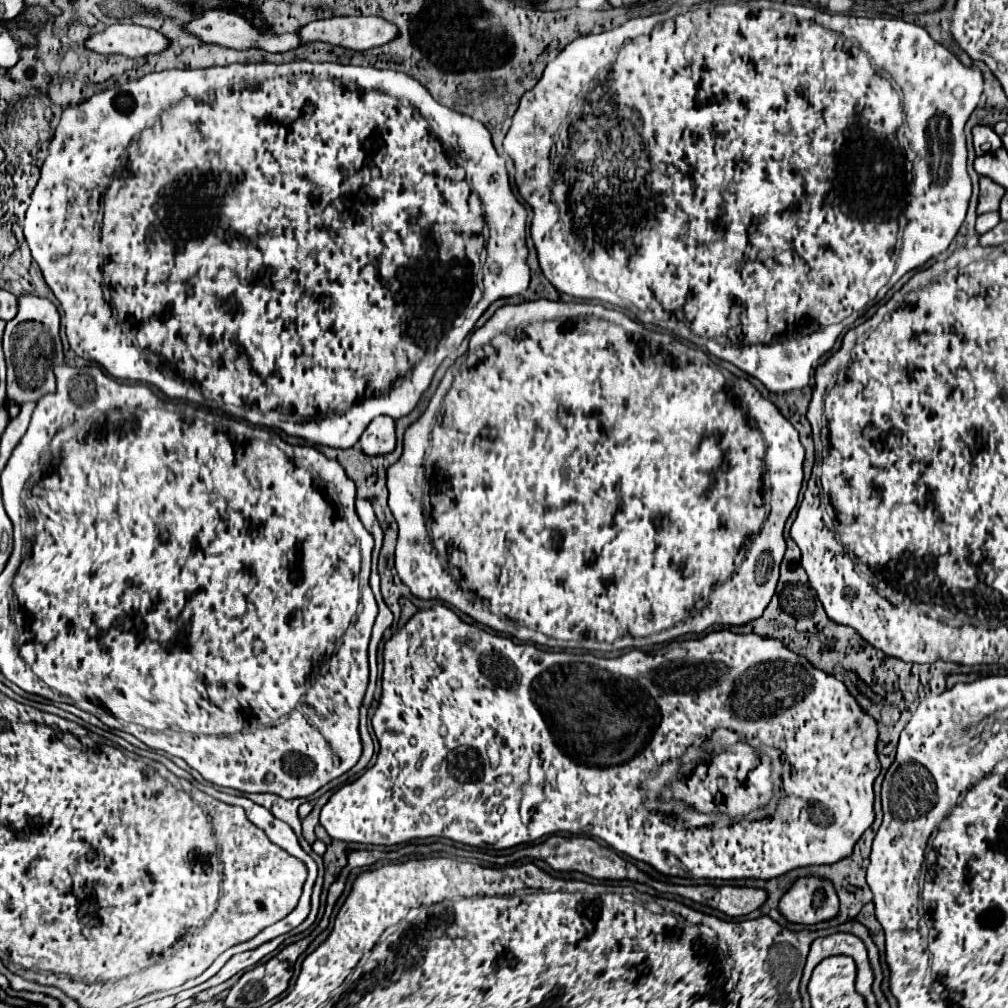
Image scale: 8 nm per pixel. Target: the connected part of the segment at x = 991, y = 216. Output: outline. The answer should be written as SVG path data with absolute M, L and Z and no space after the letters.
M988 212L988 214L982 214L982 216L978 216L978 218L976 218L976 232L978 232L978 234L984 234L984 232L992 230L998 222L1000 222L998 212Z

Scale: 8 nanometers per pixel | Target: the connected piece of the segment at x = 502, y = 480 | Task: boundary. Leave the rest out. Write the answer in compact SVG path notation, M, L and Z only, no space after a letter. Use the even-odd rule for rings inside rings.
M534 300L534 302L522 302L522 304L506 304L506 306L502 306L502 308L498 308L498 310L496 310L496 312L494 312L494 316L492 316L492 318L490 318L490 320L488 320L488 322L486 322L486 324L484 324L484 326L482 326L482 328L478 328L478 330L474 330L474 332L472 332L472 336L470 336L470 340L469 340L469 347L468 347L468 352L466 352L466 354L464 354L464 356L462 356L462 358L458 358L458 360L456 360L456 364L454 364L454 366L456 366L456 378L454 378L454 374L452 374L452 372L450 372L450 370L448 370L448 372L446 372L446 376L444 376L444 380L442 380L442 382L440 382L440 384L439 384L439 385L438 385L438 390L436 390L436 392L434 392L434 396L432 396L432 398L430 398L430 404L428 404L428 408L426 408L426 412L424 412L424 414L422 414L422 416L420 416L420 418L418 418L418 420L416 420L416 422L414 422L414 424L410 424L410 426L408 426L408 430L406 430L406 434L404 434L404 454L402 454L402 458L400 458L400 460L398 460L398 462L396 462L396 464L392 464L392 466L390 466L390 468L388 468L388 492L390 492L390 496L388 496L388 506L390 506L390 512L392 512L392 514L394 514L394 518L396 518L396 524L398 524L398 530L400 530L400 532L398 532L398 546L396 546L396 570L398 570L398 576L400 576L400 578L402 578L402 582L404 582L404 584L406 584L406 586L408 586L408 588L410 588L410 592L412 592L412 594L414 594L414 596L418 596L418 598L422 598L422 600L442 600L442 602L448 602L448 604L452 604L452 606L456 606L456 608L458 608L458 610L462 610L462 612L464 612L464 614L468 614L468 616L472 616L472 618L474 618L474 620L476 620L476 622L480 622L480 624L484 624L484 626L490 626L490 628L492 628L492 630L498 630L498 632L508 632L508 634L510 634L510 636L516 636L516 638L518 638L518 640L524 640L524 642L534 642L534 644L544 644L544 646L558 646L558 648L584 648L584 650L600 650L600 652L612 652L612 650L622 650L622 648L628 648L628 646L638 646L638 648L640 648L640 646L648 646L648 644L662 644L662 642L670 642L670 640L674 640L674 638L678 638L678 636L684 636L684 634L700 634L700 632L704 632L704 630L706 630L706 628L710 628L710 626L714 626L714 624L724 624L724 626L742 626L742 624L746 624L746 622L750 622L750 620L756 620L756 618L760 618L760 616L762 616L762 612L764 612L764 608L766 608L766 606L768 606L768 602L770 602L770 598L772 598L772 594L774 594L774 590L776 590L776 584L778 584L778 570L780 570L780 562L782 562L782 558L784 558L784 552L786 552L786 540L784 540L784 536L782 536L782 532L784 532L784 524L786 524L786 520L788 520L788 516L790 516L790 512L792 512L792 510L794 510L794 506L796 506L796 500L798 500L798 492L800 492L800 486L802 486L802 462L804 462L804 448L802 448L802 444L800 444L800 440L798 440L798 432L796 432L796 429L795 429L795 428L794 428L794 426L792 426L792 424L790 424L790 422L788 422L788 420L786 420L786 418L784 418L784 416L782 416L782 414L780 414L780 412L778 412L778 408L776 408L776 406L774 406L774 404L772 404L772 402L770 402L770 400L766 400L766 398L762 398L762 396L760 396L760 392L758 392L758 390L756 390L756 388L754 388L754 386L752 386L752 384L748 384L748 382L744 382L744 378L740 378L740 376L736 376L736 392L734 392L734 402L732 402L732 390L730 390L730 382L728 382L728 378L726 378L726 376L724 376L724 374L722 374L722 372L720 372L720 368L718 368L718 366L716 366L716 364L714 364L714 362L712 362L712 360L710 360L710 358L708 358L708 354L704 354L704 352L702 352L702 350L698 350L698 348L696 348L696 350L692 350L692 348L688 348L688 346L684 346L684 344L680 344L680 342L678 342L678 340L676 340L676 338L674 338L674 336L670 336L670 334L660 334L660 332L658 332L658 354L656 354L656 350L654 350L654 342L656 342L656 340L654 340L654 338L652 338L652 336L654 336L654 332L650 332L650 330L648 330L648 328L644 328L644 324L640 324L640 322L636 322L636 320L635 320L635 319L633 319L633 318L632 318L632 317L629 317L629 315L628 315L628 314L627 314L627 313L625 313L625 312L624 312L624 311L621 311L621 310L620 310L620 309L619 309L619 308L616 308L616 309L613 309L613 308L611 308L611 306L609 306L609 304L604 304L604 302L598 302L598 300L581 300L581 301L578 301L578 304L572 304L572 302L550 302L550 300ZM604 307L605 307L605 308L608 308L608 309L612 309L612 310L615 310L615 311L618 311L618 324L614 324L614 322L610 322L610 320L604 320ZM764 442L766 442L766 450L768 450L768 474L772 474L772 476L768 476L768 484L772 484L772 506L770 506L770 494L768 494L768 488L766 488L766 460L764 460L764 458L766 458L766 450L764 450ZM736 556L738 556L738 558L740 558L740 560L742 560L742 558L744 558L744 562L740 562L740 570L736 570ZM766 558L768 558L768 566L764 566L764 568L762 568L762 566L760 566L760 562L762 562L762 560L766 560Z

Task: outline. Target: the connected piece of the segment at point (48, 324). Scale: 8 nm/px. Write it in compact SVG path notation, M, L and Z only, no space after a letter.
M38 296L18 298L18 314L4 330L4 356L8 366L8 396L14 396L16 404L38 402L44 394L56 390L54 366L64 364L64 352L60 342L60 314L50 300Z

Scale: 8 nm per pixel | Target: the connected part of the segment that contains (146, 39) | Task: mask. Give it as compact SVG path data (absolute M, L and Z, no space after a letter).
M114 24L102 32L92 34L84 42L86 50L98 54L122 54L128 58L140 58L146 54L158 54L164 46L170 46L170 40L158 30L138 26L138 24Z

